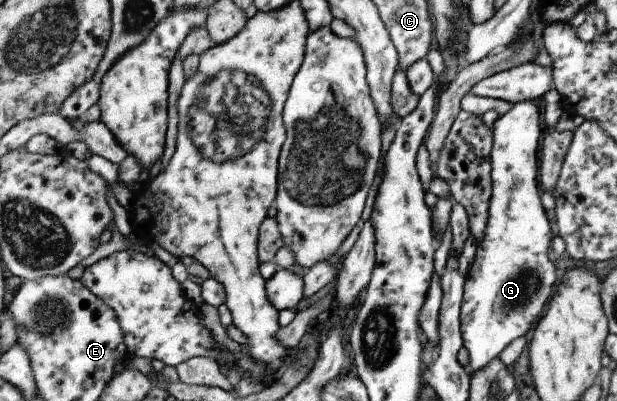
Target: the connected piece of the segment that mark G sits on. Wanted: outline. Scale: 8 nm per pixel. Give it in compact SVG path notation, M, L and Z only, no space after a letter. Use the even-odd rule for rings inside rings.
M535 100L515 102L513 106L494 122L494 150L492 151L492 178L494 191L490 203L490 221L485 238L476 246L476 255L466 273L464 302L461 322L464 347L469 350L471 373L485 370L499 358L503 348L513 339L524 336L525 332L539 320L543 306L547 306L553 297L555 286L555 268L547 258L547 246L551 240L549 222L543 214L537 190L537 138L539 138L539 110L533 104Z

